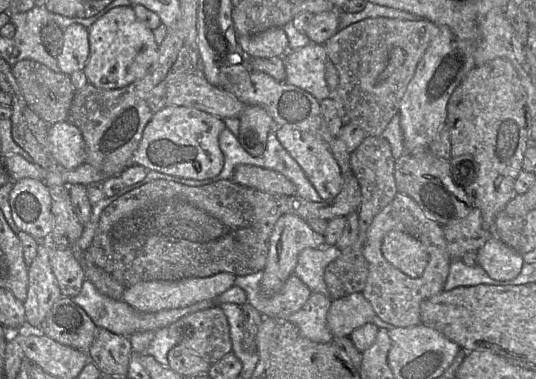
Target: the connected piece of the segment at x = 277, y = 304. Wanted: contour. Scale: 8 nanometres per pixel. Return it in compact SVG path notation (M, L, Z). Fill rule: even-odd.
M263 270L235 276L234 286L245 291L247 302L264 317L286 320L289 315L301 309L310 297L310 289L293 274L276 294L264 296L260 288L262 276Z

